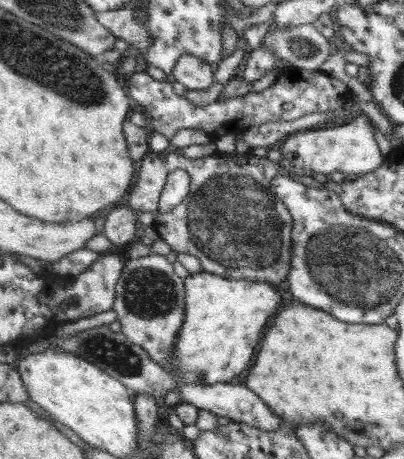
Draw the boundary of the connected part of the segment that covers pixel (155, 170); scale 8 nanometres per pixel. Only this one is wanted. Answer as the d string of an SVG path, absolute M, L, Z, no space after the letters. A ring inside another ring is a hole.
M181 148L160 154L153 152L143 160L136 185L130 192L129 204L140 213L155 213L155 225L161 239L169 244L176 254L188 253L199 259L202 271L222 276L228 280L251 280L266 284L281 284L286 280L289 271L292 242L290 234L293 219L271 190L271 180L280 174L278 163L266 157L259 157L251 151L237 154L224 150L221 154L213 154L202 158L186 158ZM182 168L189 173L189 194L181 204L177 204L171 212L159 212L161 191L171 171Z

